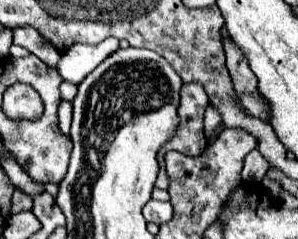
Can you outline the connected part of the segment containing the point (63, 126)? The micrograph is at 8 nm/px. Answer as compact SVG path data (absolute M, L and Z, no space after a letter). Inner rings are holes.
M62 100L60 104L60 110L58 110L58 116L60 116L60 130L70 136L70 120L72 120L72 104Z

